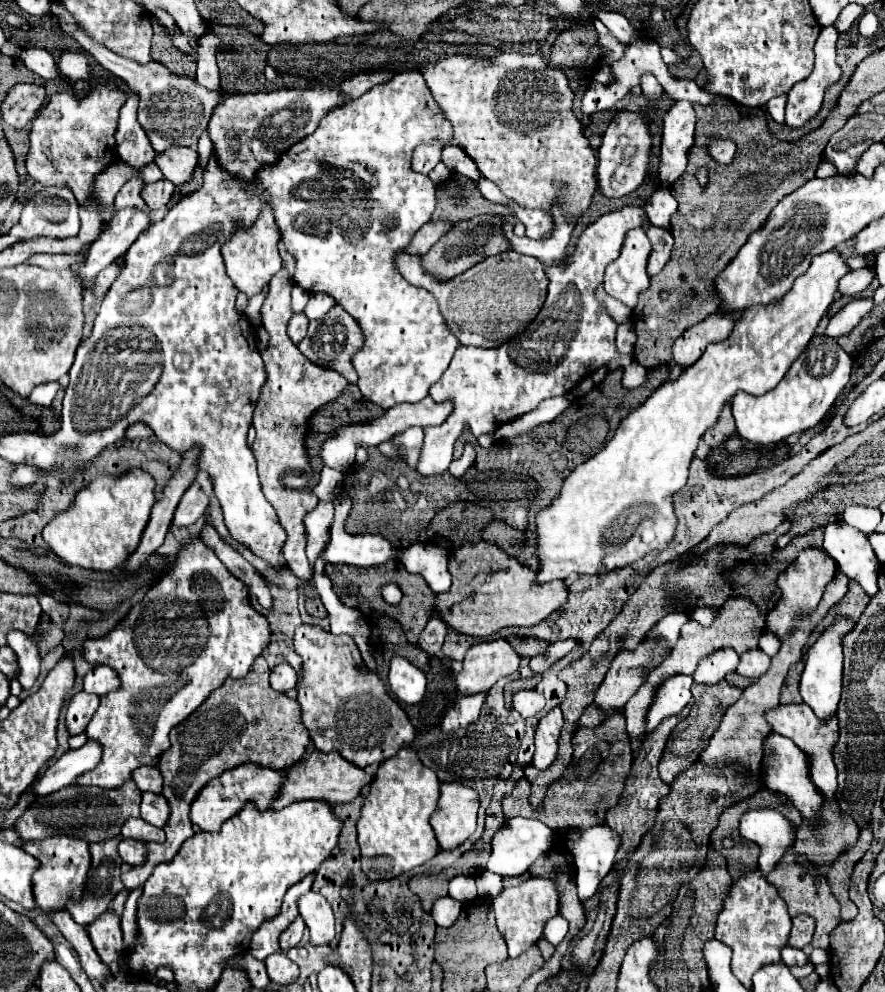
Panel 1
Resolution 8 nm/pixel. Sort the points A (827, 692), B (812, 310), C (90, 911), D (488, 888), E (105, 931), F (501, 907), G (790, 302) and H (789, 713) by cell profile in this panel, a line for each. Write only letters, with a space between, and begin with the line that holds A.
A
B G
C
D
E
F
H

